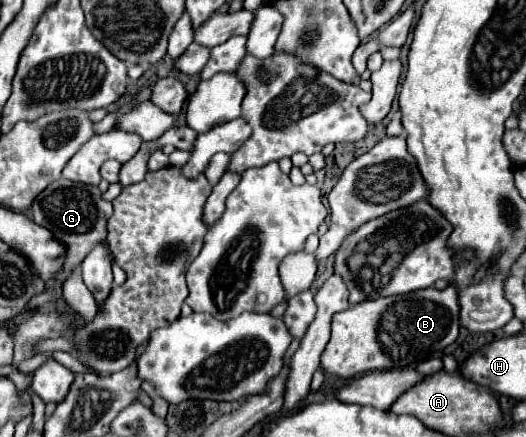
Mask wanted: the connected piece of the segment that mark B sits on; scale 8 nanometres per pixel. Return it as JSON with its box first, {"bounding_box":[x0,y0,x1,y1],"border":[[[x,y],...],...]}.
{"bounding_box":[320,285,458,379],"border":[[[448,285],[444,291],[430,287],[404,297],[388,297],[352,305],[334,315],[332,337],[322,355],[320,367],[324,373],[336,375],[338,379],[354,379],[370,371],[388,371],[420,363],[458,339],[458,311],[458,289],[454,285]]]}

